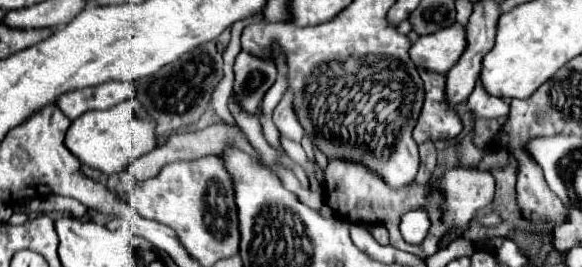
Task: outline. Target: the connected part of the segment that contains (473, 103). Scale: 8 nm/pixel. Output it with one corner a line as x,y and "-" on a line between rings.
476,83
472,95
468,97
468,107
474,111
476,117
484,119
498,119
508,115
508,103
504,99
494,99
492,95
486,95
482,83

